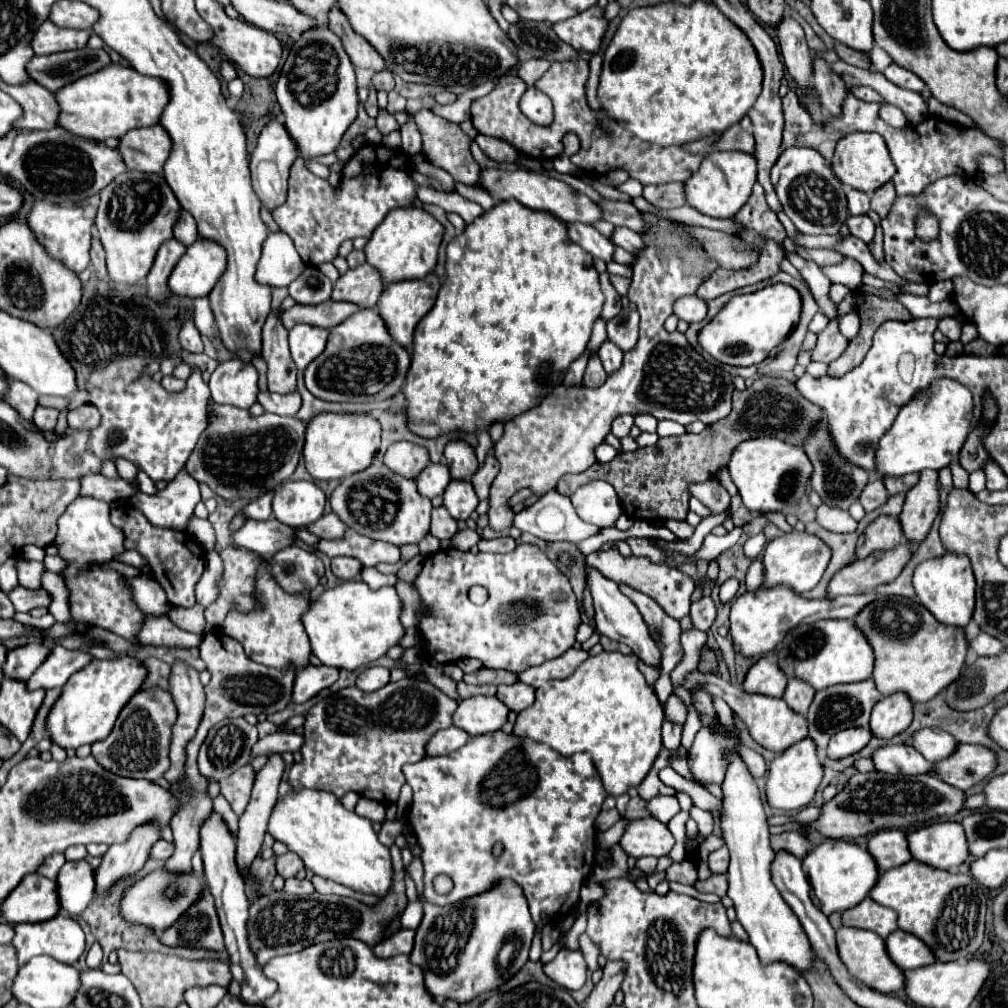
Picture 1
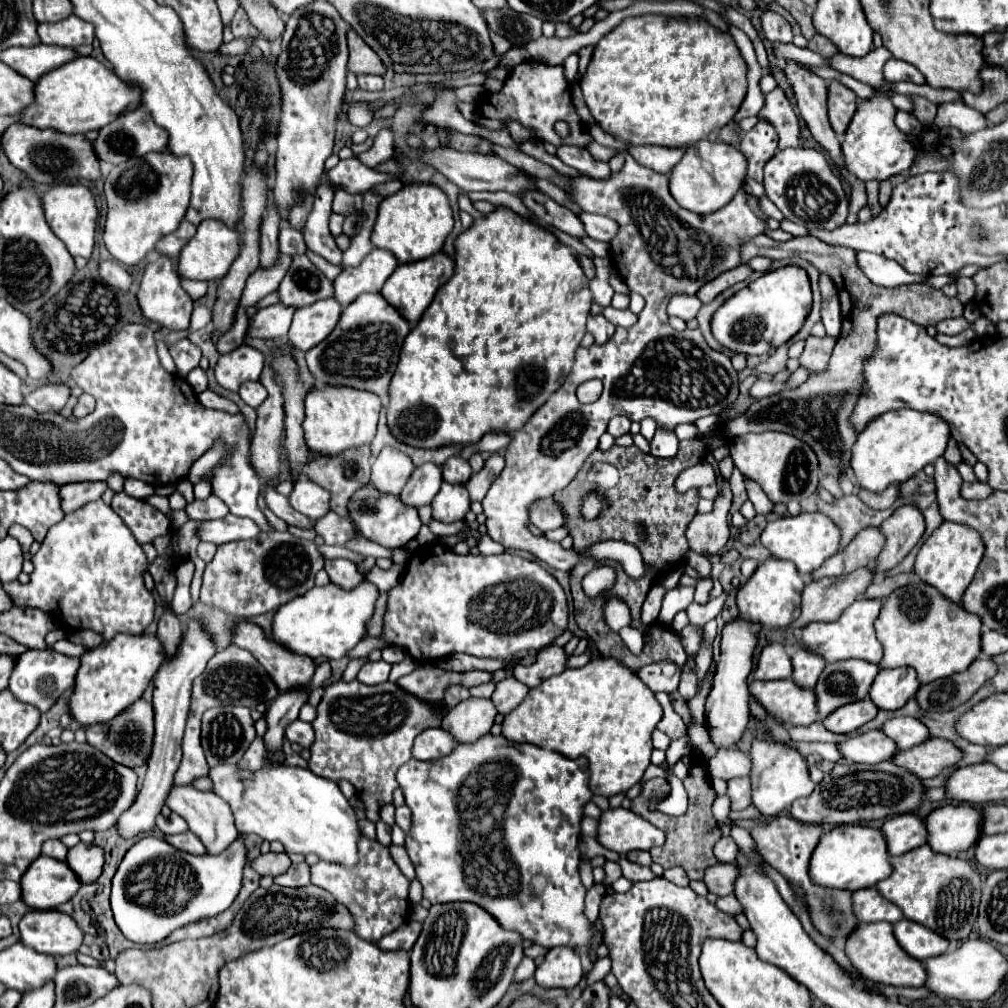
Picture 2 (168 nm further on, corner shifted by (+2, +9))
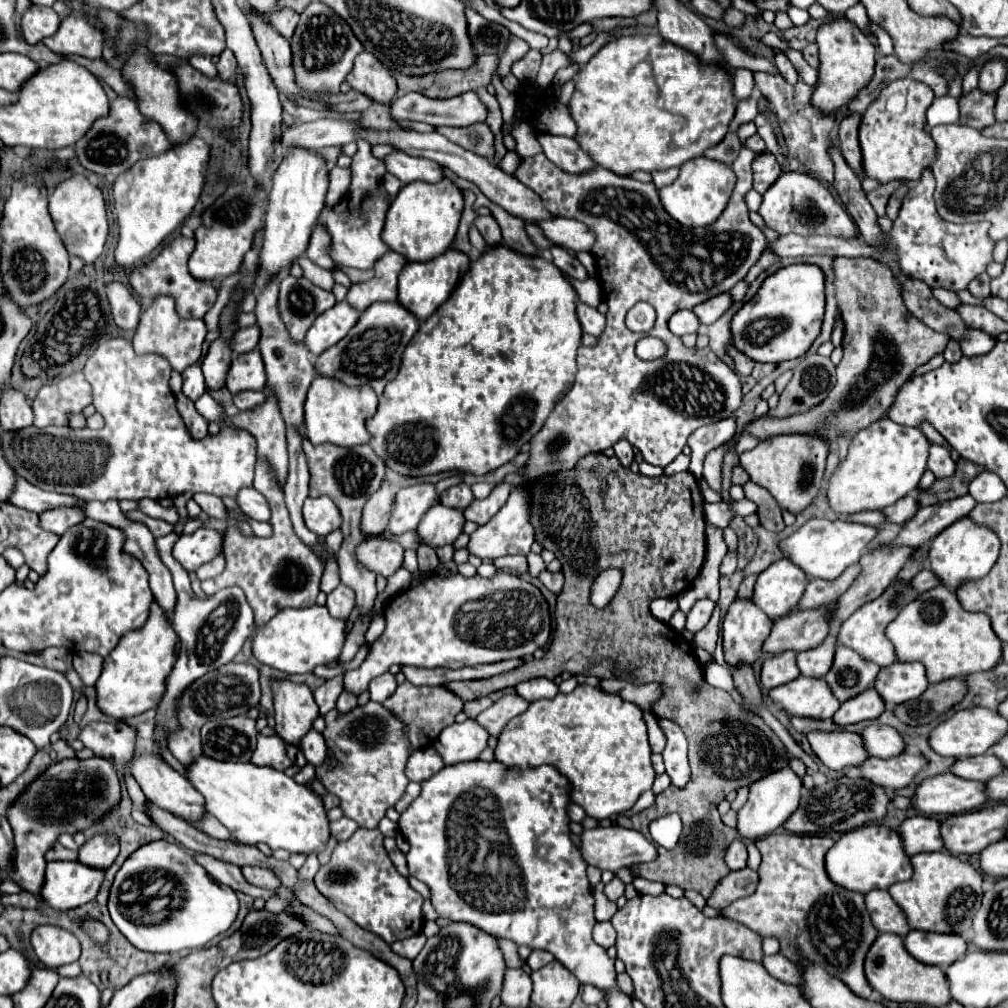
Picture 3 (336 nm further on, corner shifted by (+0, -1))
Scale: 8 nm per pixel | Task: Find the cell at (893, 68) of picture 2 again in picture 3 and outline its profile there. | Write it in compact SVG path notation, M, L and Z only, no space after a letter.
M897 79L889 83L881 95L869 105L867 113L863 115L861 127L859 127L859 141L861 141L861 151L863 151L863 169L867 177L875 177L881 183L889 183L893 179L903 179L903 181L917 181L925 167L929 167L935 161L935 141L927 133L927 107L933 101L933 91L921 81L915 79Z

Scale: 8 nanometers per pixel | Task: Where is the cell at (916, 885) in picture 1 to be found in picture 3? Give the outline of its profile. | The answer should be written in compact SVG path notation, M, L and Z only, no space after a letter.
M947 851L919 853L911 857L915 873L909 881L893 883L889 887L895 903L905 911L911 929L935 931L935 933L957 933L965 935L971 929L971 921L981 907L981 873L967 861Z

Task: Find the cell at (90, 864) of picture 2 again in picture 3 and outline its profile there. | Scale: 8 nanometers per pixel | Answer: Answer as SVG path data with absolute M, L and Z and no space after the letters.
M97 833L83 847L79 847L79 861L89 867L109 869L117 855L119 855L118 837L111 833Z

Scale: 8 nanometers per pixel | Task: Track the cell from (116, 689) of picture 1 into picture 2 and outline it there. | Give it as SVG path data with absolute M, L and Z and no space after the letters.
M115 635L111 641L85 651L81 655L81 667L67 703L73 721L81 727L111 721L111 717L127 709L131 701L137 701L143 695L163 659L165 651L155 635Z

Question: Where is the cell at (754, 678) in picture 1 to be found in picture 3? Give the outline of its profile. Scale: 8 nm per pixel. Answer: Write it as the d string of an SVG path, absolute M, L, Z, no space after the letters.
M785 651L781 655L767 657L761 669L761 685L765 689L773 689L773 687L779 687L797 679L799 667L795 663L795 657L797 657L795 651Z

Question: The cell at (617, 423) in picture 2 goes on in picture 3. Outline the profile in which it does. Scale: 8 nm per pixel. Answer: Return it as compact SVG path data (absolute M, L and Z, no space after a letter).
M619 441L617 447L613 447L613 449L615 449L615 455L621 461L621 465L629 467L631 461L633 461L633 449L631 449L631 445L627 441Z

